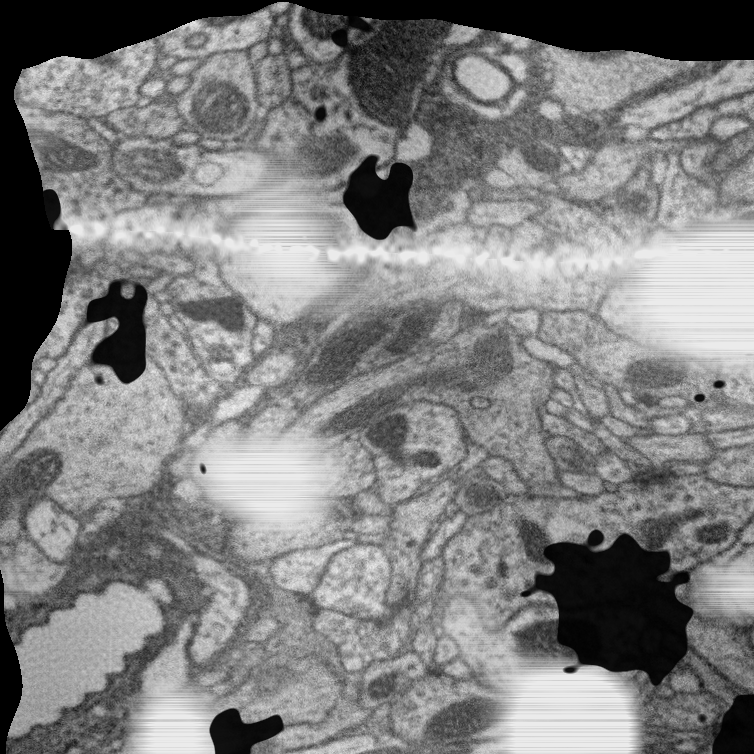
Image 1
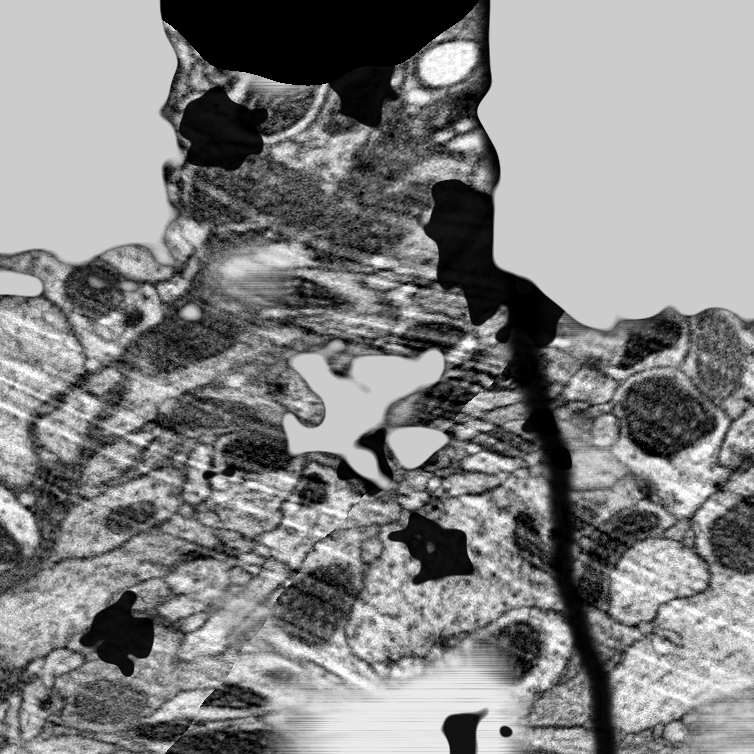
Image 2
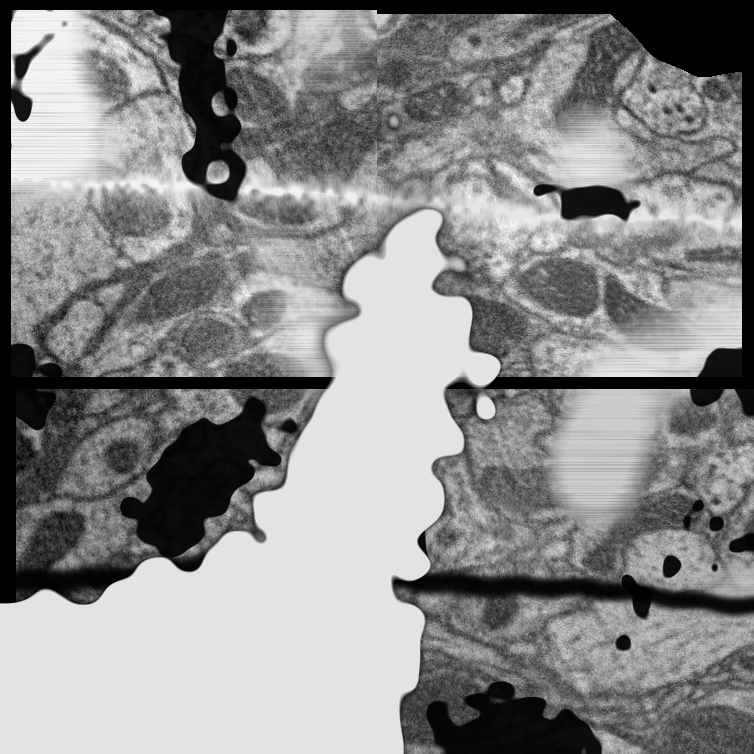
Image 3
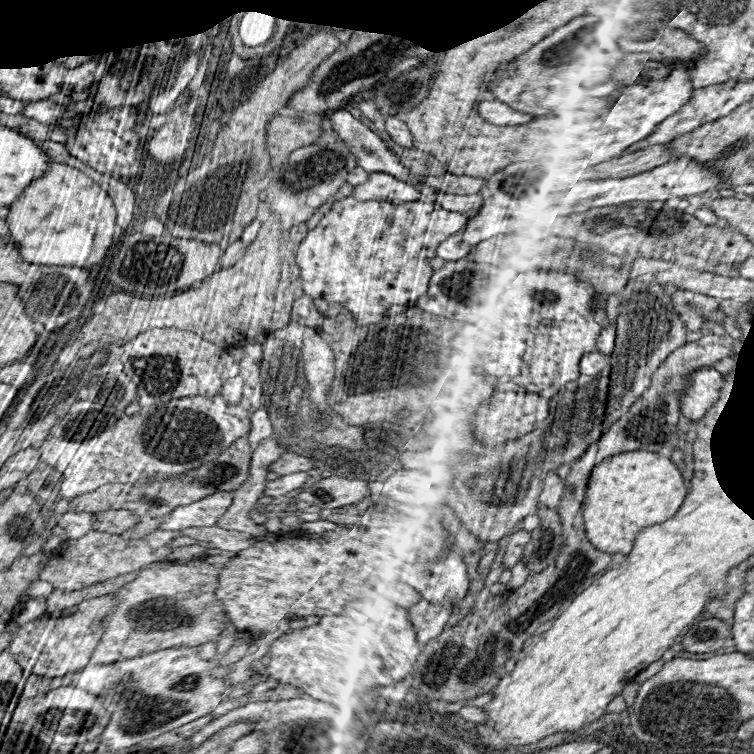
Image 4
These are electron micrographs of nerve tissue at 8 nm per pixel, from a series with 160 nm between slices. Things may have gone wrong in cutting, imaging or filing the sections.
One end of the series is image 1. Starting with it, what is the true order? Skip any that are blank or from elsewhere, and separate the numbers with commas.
1, 2, 3, 4

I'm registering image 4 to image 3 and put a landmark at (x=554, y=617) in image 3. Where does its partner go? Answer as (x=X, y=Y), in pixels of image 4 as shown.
(x=541, y=645)

